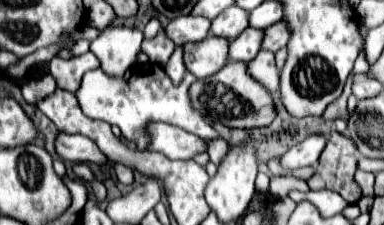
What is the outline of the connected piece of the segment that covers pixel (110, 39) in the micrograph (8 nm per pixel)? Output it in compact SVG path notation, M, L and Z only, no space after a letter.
M108 26L96 40L92 40L90 50L98 56L102 64L100 68L108 76L120 78L132 64L136 64L136 54L140 52L142 40L144 34L136 28Z

